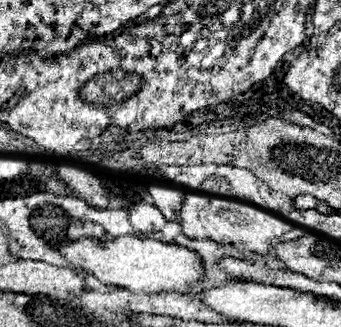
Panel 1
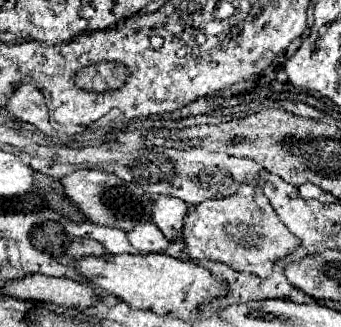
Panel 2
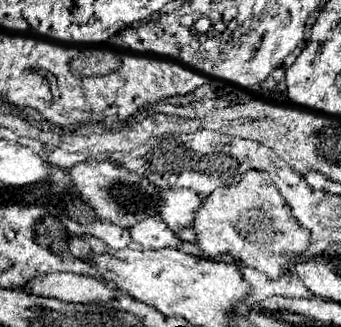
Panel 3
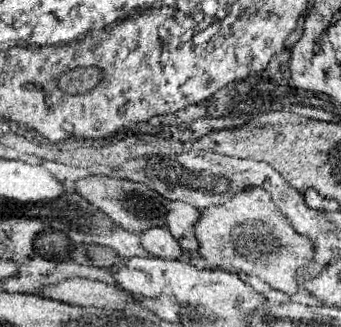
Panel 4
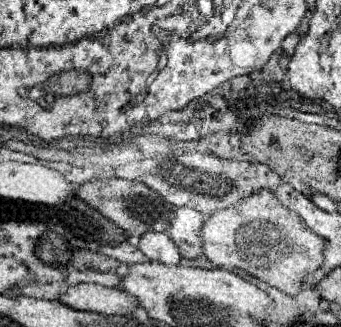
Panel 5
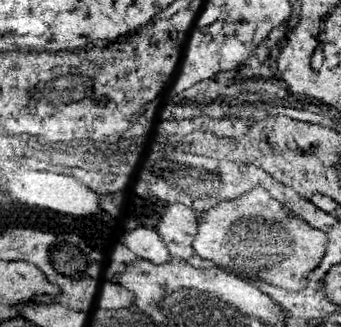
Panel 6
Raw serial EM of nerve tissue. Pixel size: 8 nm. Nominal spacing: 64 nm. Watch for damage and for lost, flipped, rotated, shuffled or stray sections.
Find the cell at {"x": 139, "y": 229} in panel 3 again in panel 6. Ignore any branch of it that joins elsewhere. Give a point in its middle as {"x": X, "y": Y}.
{"x": 143, "y": 241}

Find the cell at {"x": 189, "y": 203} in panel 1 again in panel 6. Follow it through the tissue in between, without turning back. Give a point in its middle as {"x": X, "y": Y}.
{"x": 253, "y": 235}

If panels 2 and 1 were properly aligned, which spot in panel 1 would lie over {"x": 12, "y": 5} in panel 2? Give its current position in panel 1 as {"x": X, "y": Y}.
{"x": 10, "y": 15}

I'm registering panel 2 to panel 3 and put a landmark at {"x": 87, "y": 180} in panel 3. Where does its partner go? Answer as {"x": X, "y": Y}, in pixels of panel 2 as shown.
{"x": 85, "y": 189}

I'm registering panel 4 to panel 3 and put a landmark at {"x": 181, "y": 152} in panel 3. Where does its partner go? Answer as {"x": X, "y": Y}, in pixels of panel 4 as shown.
{"x": 170, "y": 168}

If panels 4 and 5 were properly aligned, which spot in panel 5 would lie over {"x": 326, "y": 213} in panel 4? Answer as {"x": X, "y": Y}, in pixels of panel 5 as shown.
{"x": 331, "y": 211}

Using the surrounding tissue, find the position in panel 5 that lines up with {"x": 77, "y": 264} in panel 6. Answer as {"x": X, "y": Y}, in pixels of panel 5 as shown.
{"x": 63, "y": 258}

